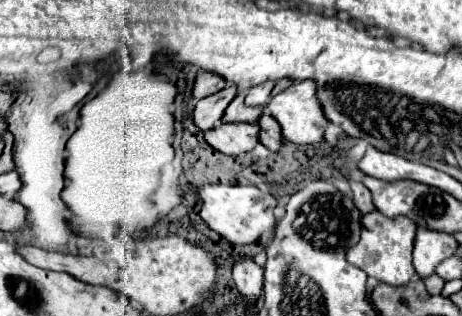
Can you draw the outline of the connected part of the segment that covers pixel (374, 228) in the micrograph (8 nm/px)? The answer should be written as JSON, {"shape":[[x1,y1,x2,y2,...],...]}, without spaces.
{"shape":[[377,210,363,214,361,218,361,226,365,228,365,232,361,232,361,240,357,246,347,250,347,262,359,266,367,276,377,278,379,282,385,284,407,284,413,276,413,264,411,264,411,252,413,252,413,240,415,240,415,222,411,222,411,218,387,218,383,214,379,214]]}

